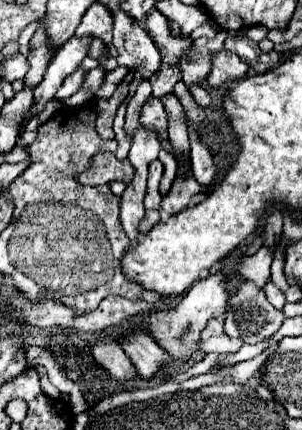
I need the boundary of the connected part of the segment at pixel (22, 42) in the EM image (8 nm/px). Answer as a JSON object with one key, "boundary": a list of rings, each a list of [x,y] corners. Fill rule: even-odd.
{"boundary":[[[39,21],[32,22],[22,31],[18,39],[18,43],[20,45],[20,53],[24,54],[25,56],[28,56],[28,54],[30,53],[30,40],[34,32],[36,31],[36,29],[38,29],[38,27],[40,27],[40,25],[41,22]]]}

